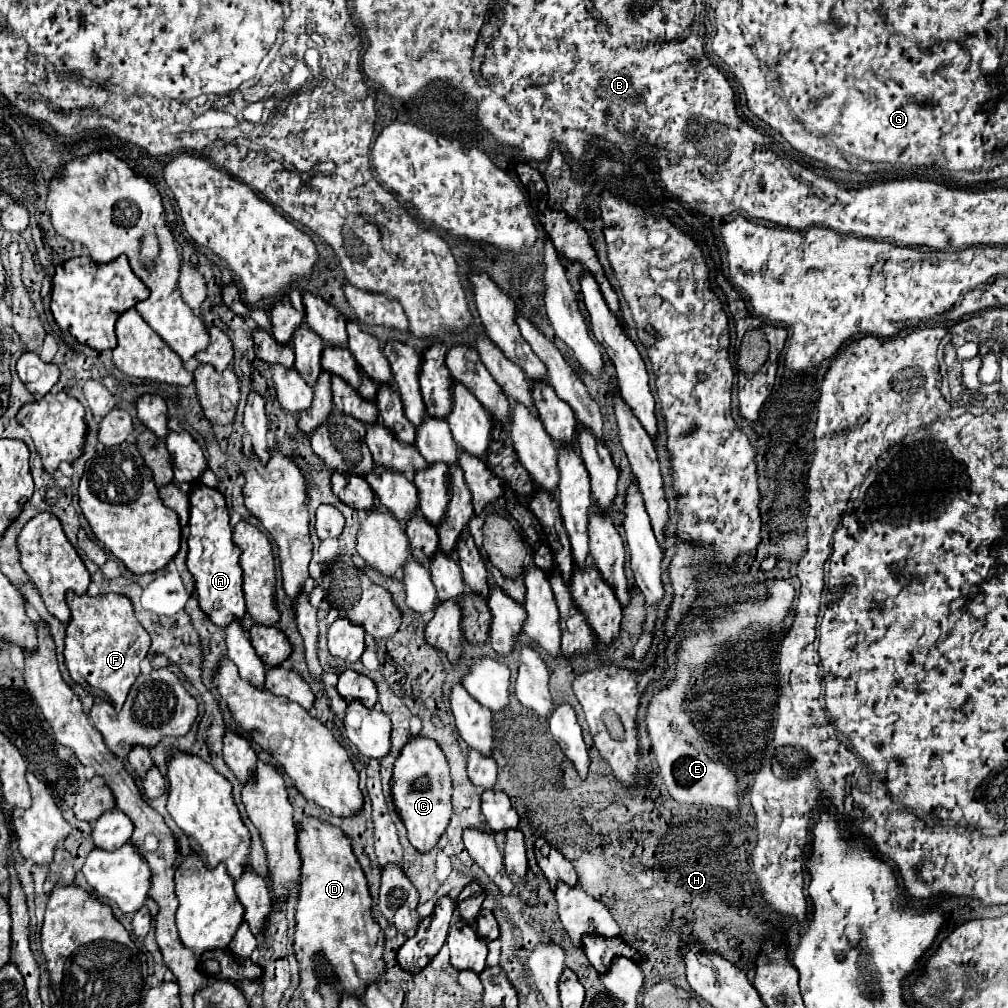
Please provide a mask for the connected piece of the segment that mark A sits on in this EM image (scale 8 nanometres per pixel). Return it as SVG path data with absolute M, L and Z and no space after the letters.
M195 483L189 491L189 553L187 553L187 569L195 579L195 589L199 595L199 605L213 617L213 623L225 627L231 615L245 615L245 601L241 591L241 567L239 567L239 549L231 541L231 525L229 513L225 505L225 497L203 483Z

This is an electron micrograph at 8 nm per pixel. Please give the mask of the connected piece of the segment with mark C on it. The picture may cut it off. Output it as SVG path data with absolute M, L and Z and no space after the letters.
M427 737L411 739L393 767L393 803L417 851L431 851L451 819L451 775L441 747Z

